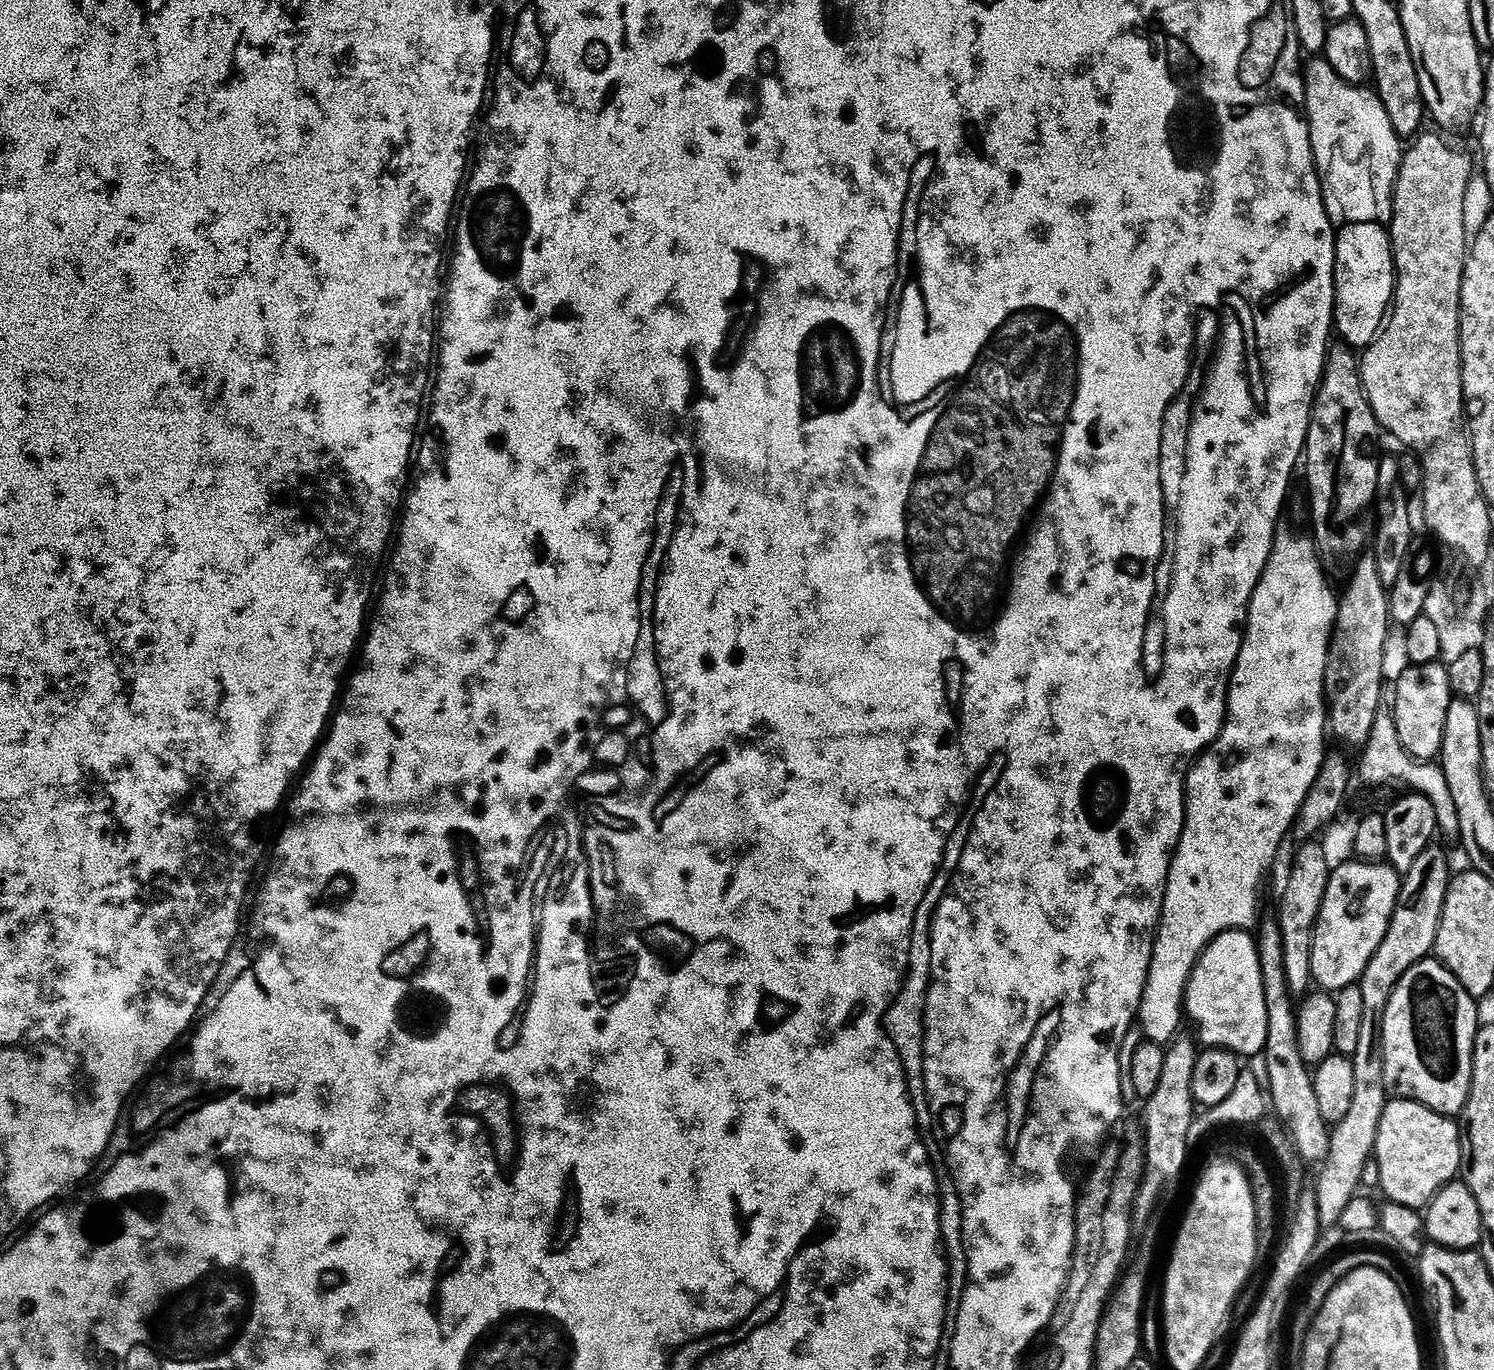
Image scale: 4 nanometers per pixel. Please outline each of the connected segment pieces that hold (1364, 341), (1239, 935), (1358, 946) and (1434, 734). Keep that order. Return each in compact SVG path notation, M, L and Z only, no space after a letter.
M1362 222L1347 225L1348 237L1336 249L1336 310L1338 332L1360 350L1367 349L1381 335L1394 308L1398 273L1395 245L1384 224Z
M1247 931L1224 932L1209 944L1208 949L1200 956L1192 977L1188 979L1186 993L1186 1016L1192 1019L1196 1027L1195 1035L1205 1049L1223 1048L1225 1052L1235 1052L1237 1057L1258 1057L1265 1051L1268 1036L1268 1018L1266 992L1263 989L1263 972L1259 960L1257 941L1252 940Z
M1353 859L1353 864L1344 864L1331 873L1328 889L1325 892L1324 905L1321 906L1319 923L1312 937L1312 972L1321 989L1332 994L1339 994L1344 988L1363 981L1364 971L1370 966L1374 954L1392 925L1392 915L1395 912L1396 900L1399 898L1402 883L1401 873L1384 862L1365 862L1363 859Z
M1440 662L1424 667L1409 667L1409 672L1396 684L1395 722L1402 746L1416 762L1427 762L1446 748L1448 715L1454 699L1449 669Z

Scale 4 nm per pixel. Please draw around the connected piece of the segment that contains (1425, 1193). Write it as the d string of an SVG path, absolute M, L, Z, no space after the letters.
M1389 1099L1378 1126L1376 1151L1374 1153L1374 1172L1380 1175L1380 1188L1389 1196L1388 1200L1402 1207L1417 1210L1427 1209L1437 1194L1453 1183L1460 1176L1460 1159L1462 1146L1460 1145L1461 1125L1451 1116L1444 1116L1427 1108L1417 1100Z

